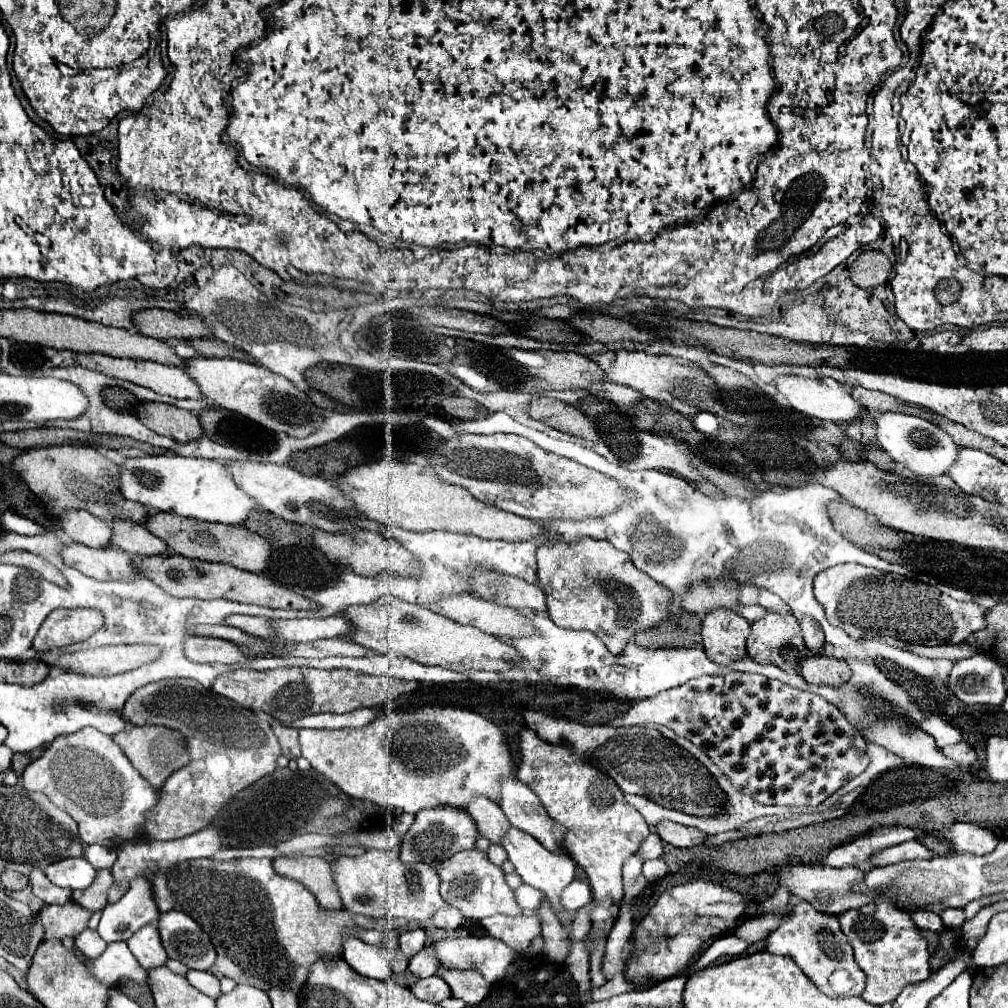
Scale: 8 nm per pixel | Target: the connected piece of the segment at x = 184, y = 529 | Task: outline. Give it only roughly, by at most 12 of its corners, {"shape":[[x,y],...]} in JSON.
{"shape":[[153,513],[145,527],[191,559],[261,573],[269,543],[243,525]]}

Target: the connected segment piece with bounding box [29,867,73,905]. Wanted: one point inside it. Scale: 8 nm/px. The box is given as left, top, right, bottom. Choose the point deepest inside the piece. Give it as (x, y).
(48, 893)

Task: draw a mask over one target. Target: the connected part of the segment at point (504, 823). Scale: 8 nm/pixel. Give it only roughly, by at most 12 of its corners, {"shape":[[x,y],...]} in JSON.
{"shape":[[473,797],[465,809],[481,835],[499,843],[511,827],[501,807]]}

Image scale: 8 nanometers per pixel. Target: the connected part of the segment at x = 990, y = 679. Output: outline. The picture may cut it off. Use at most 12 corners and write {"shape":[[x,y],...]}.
{"shape":[[987,655],[957,661],[949,689],[965,705],[1003,705],[1003,669]]}

